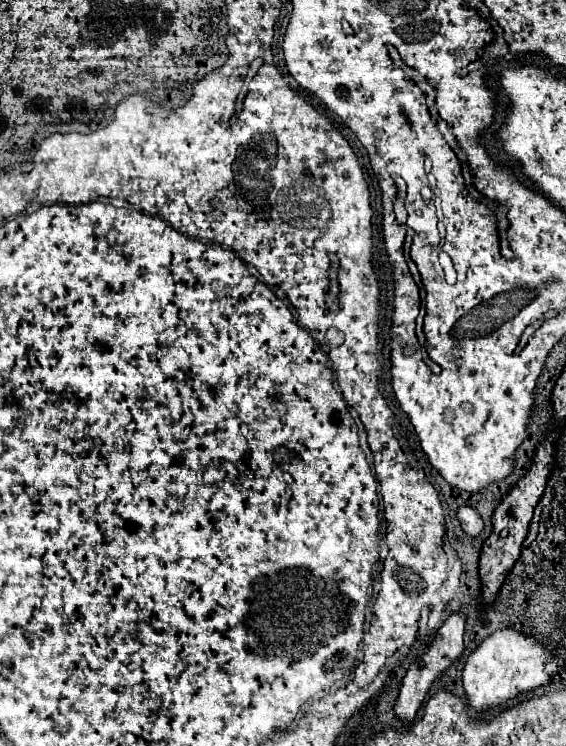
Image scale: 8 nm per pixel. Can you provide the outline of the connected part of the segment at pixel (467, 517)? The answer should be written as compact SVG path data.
M460 506L458 512L456 512L456 518L458 518L462 530L468 536L478 536L482 532L482 528L484 528L484 522L482 522L480 514L472 506Z

